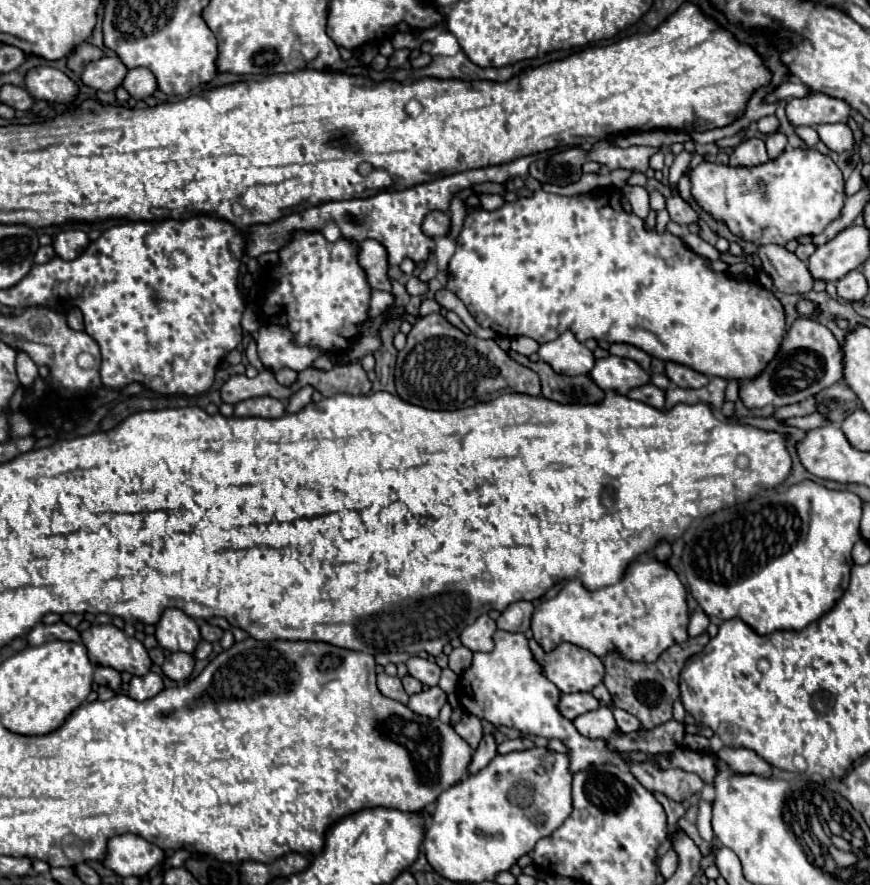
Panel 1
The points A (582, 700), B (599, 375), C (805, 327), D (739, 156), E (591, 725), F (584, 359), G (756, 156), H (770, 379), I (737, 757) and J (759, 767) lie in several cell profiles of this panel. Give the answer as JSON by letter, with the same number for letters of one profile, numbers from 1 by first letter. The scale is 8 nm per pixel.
{"A":1,"B":2,"C":3,"D":4,"E":5,"F":6,"G":4,"H":3,"I":7,"J":7}

